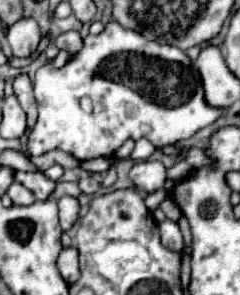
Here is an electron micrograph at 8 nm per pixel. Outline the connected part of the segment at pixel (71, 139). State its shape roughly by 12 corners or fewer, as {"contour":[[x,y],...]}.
{"contour":[[108,22],[36,72],[26,154],[112,158],[222,114],[184,50]]}

